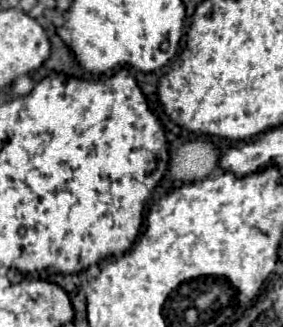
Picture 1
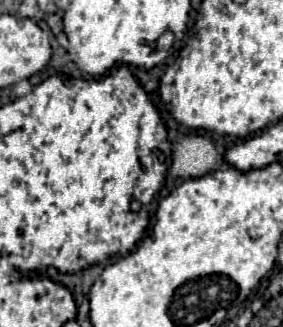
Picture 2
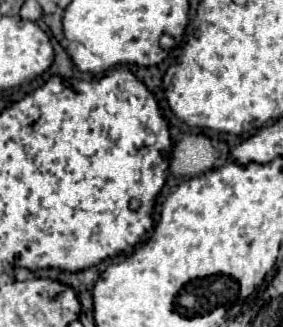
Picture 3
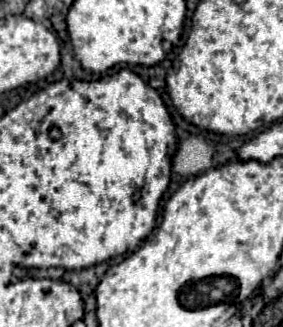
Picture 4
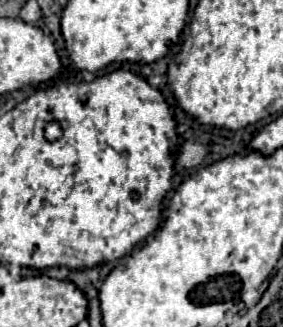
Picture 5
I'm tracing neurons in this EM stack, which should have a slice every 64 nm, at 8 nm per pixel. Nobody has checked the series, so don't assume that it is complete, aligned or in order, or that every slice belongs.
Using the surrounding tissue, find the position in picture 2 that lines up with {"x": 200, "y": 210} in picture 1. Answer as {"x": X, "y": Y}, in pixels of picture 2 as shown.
{"x": 204, "y": 206}

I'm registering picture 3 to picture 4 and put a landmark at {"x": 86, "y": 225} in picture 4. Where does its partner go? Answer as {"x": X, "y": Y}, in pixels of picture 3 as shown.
{"x": 84, "y": 225}

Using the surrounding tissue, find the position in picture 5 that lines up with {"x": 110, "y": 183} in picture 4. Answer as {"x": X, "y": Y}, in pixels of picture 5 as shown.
{"x": 107, "y": 182}

